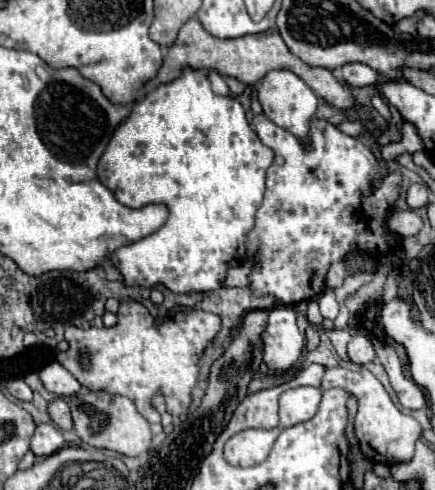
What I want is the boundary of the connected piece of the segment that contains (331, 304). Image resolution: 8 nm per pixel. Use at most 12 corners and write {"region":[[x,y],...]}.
{"region":[[326,290],[318,300],[320,314],[328,320],[338,316],[334,292]]}

